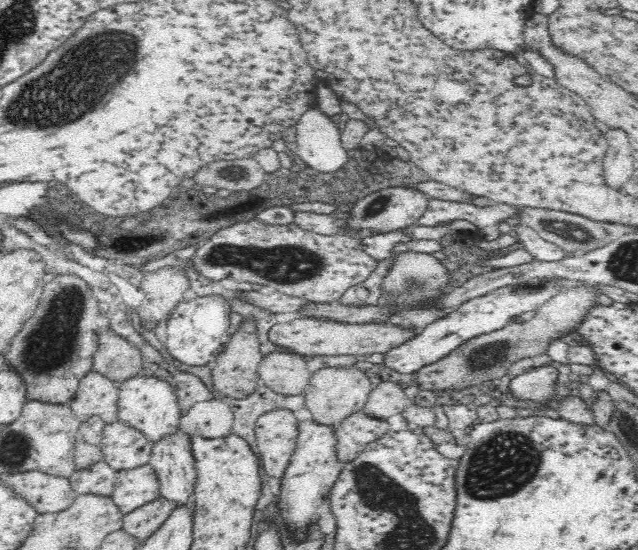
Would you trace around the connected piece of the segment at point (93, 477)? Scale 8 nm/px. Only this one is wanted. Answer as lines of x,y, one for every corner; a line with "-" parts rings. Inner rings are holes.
99,461
90,469
80,469
70,477
72,487
82,493
98,493
98,495
110,495
116,481
116,470
108,467
105,461

